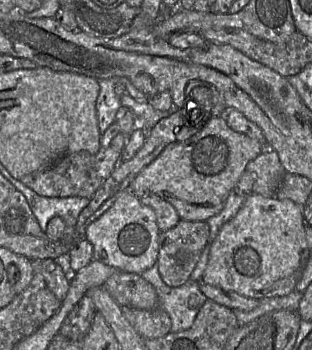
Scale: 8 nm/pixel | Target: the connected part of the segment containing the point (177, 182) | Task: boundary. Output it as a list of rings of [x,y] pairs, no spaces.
[[[225,115],[208,119],[190,138],[169,144],[130,184],[129,190],[138,198],[154,193],[169,202],[179,217],[187,221],[207,221],[224,207],[229,194],[248,163],[265,149],[262,142],[232,130]]]

